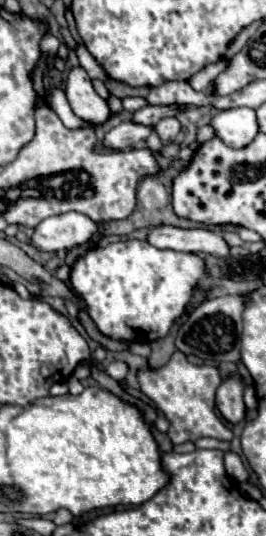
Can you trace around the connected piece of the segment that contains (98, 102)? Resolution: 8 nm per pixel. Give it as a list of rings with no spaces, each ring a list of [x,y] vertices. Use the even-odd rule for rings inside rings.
[[[83,68],[69,70],[65,94],[69,98],[73,112],[81,120],[85,120],[93,126],[103,126],[109,120],[109,116],[111,116],[109,104],[95,92],[91,78],[87,76],[87,72]]]

